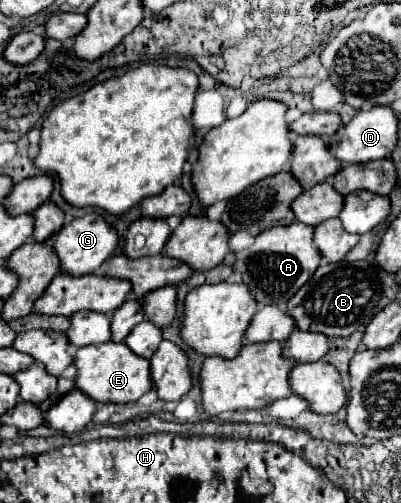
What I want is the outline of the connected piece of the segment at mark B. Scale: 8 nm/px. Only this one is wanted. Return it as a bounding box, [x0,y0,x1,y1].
[286,261,382,337]

